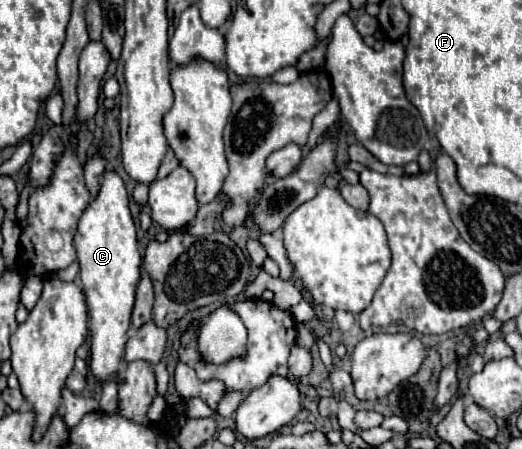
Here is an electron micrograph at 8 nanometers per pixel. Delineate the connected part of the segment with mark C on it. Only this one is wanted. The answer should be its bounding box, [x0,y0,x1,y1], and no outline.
[73,173,141,379]

